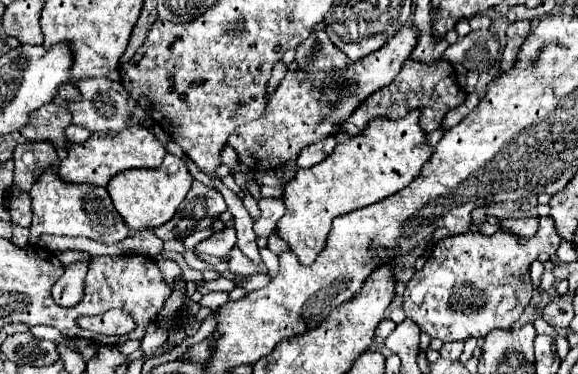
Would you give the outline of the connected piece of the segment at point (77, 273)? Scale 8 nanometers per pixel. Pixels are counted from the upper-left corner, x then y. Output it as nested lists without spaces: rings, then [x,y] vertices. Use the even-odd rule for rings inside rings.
[[[78,261],[72,263],[70,267],[66,267],[64,275],[54,283],[52,287],[52,297],[58,305],[62,307],[74,307],[82,295],[84,295],[84,275],[88,271],[88,263],[86,261]]]

